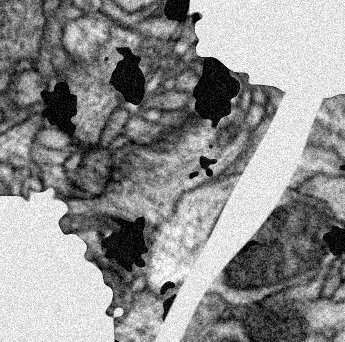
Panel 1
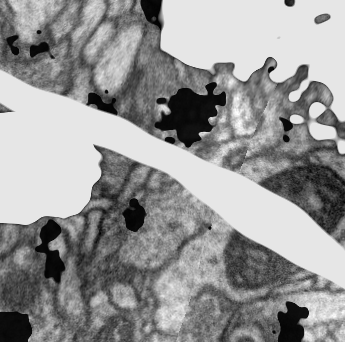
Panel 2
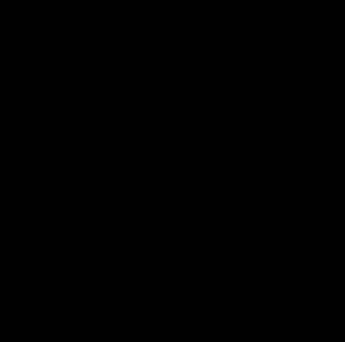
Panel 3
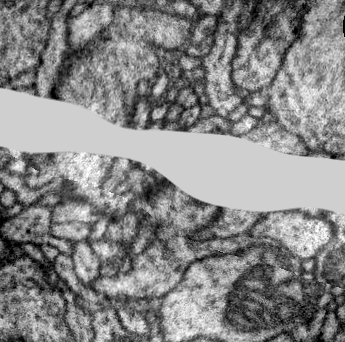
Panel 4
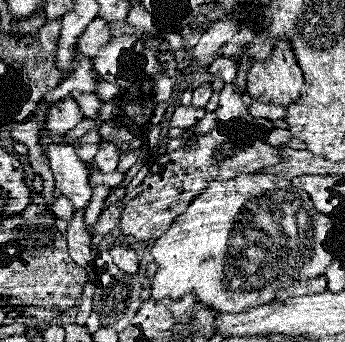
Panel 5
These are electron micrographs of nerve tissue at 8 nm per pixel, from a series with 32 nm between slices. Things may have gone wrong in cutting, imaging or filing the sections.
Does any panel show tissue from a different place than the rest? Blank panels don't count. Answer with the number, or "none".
none

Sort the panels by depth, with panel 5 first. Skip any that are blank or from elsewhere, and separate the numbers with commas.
5, 2, 1, 4

